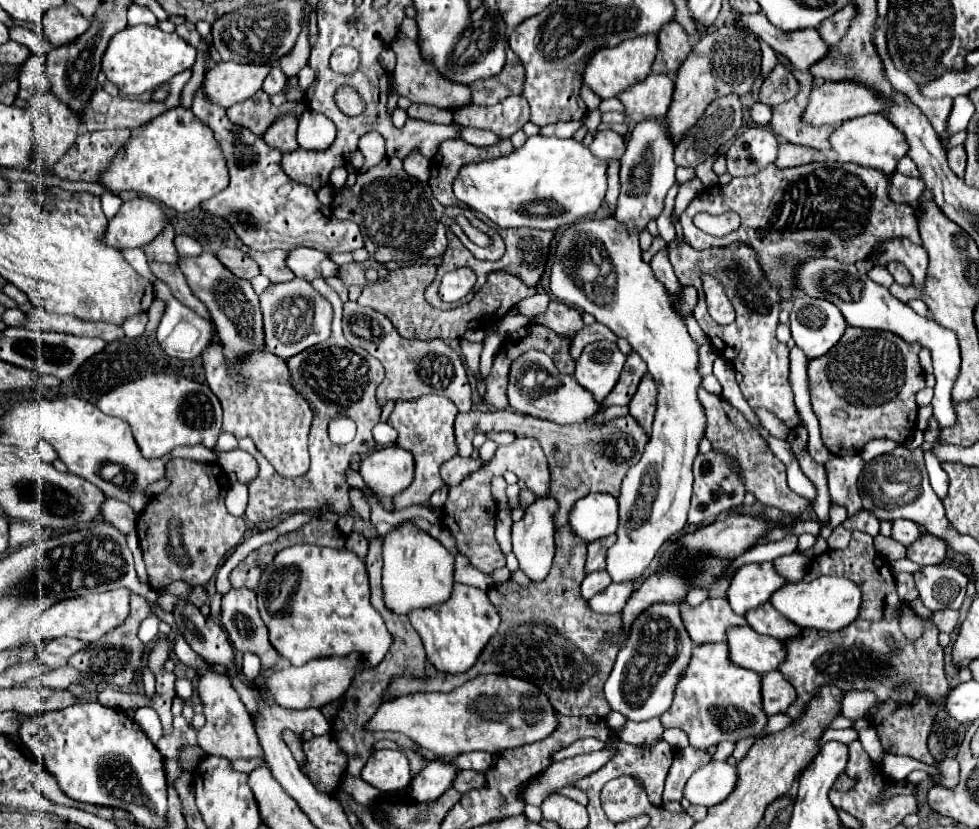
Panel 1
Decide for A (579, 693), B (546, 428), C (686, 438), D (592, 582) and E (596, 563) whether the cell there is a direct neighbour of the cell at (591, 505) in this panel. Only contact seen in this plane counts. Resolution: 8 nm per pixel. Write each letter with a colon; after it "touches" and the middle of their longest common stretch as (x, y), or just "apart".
A: touches (577, 533)
B: touches (585, 496)
C: touches (618, 515)
D: apart
E: touches (602, 538)

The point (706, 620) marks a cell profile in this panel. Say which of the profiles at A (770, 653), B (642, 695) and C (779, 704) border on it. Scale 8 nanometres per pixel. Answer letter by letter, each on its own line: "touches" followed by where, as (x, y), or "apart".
A: touches (732, 626)
B: touches (684, 626)
C: apart

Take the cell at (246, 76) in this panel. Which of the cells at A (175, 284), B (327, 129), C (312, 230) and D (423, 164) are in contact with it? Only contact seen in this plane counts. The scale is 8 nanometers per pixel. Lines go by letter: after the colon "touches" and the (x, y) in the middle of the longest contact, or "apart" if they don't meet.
A: apart
B: apart
C: touches (211, 102)
D: apart

